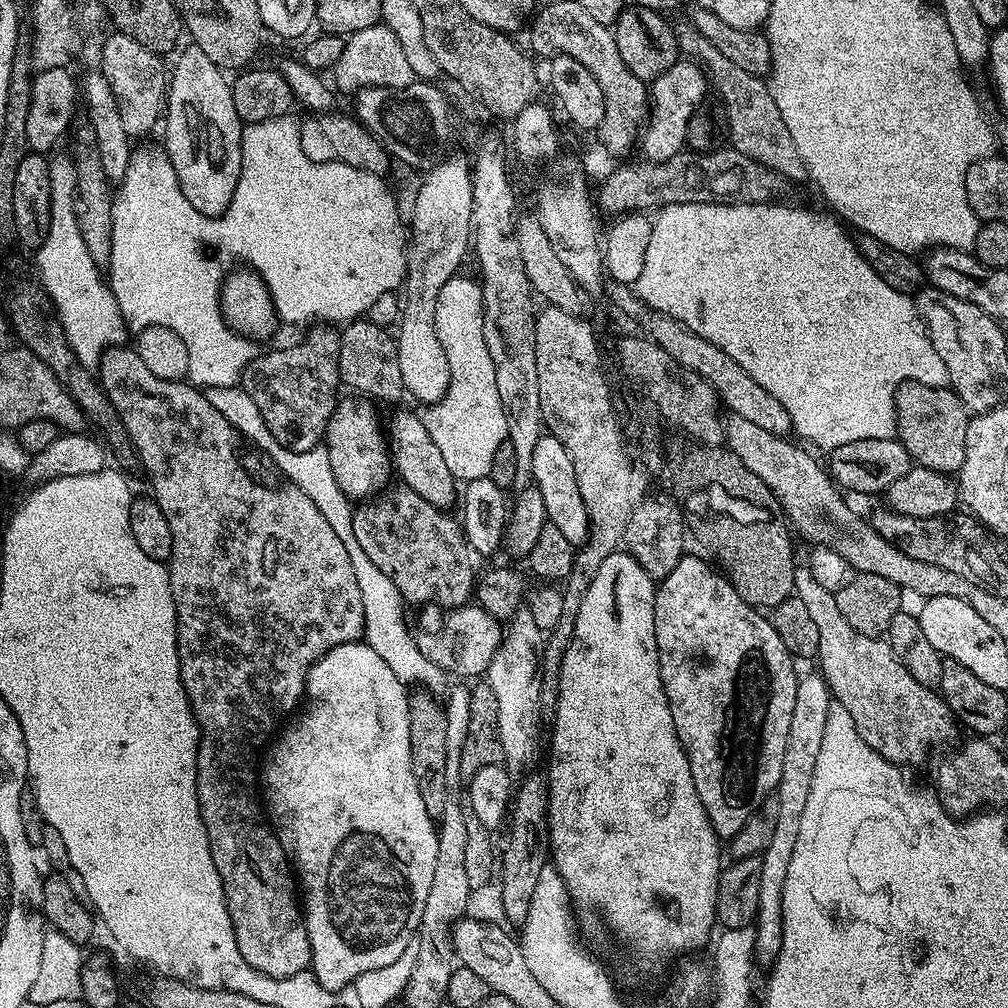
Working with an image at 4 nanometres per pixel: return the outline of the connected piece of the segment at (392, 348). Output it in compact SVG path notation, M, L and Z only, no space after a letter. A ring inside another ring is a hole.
M357 318L345 328L348 329L340 332L338 358L341 385L345 389L353 388L356 391L352 391L353 393L371 398L373 401L385 400L386 403L392 404L395 400L405 399L406 393L398 366L395 339L391 335L388 337L378 325L371 324L368 318Z

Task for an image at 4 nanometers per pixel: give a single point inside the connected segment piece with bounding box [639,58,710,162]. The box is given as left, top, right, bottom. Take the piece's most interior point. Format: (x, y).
(674, 96)

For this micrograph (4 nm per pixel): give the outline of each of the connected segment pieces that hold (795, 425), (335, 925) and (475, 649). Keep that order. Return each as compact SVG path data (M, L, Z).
M776 202L766 204L667 204L659 209L652 220L650 246L646 246L646 266L634 285L634 292L640 303L653 308L653 313L684 324L691 332L708 340L718 350L725 352L750 376L753 382L762 386L786 410L792 423L792 432L809 440L816 448L831 450L846 446L846 442L858 442L866 438L890 440L896 434L895 412L892 400L901 384L915 382L930 388L942 388L948 384L946 362L938 358L932 343L922 331L916 314L915 303L905 293L894 290L874 274L871 264L861 256L855 243L843 232L839 223L834 224L820 216L802 212L796 208L779 208Z
M366 642L340 644L339 647L330 649L308 672L308 709L299 713L300 721L293 728L285 727L279 733L280 741L271 745L272 757L268 760L268 769L265 772L263 769L262 772L262 800L266 805L266 815L276 837L280 839L280 845L294 865L294 872L302 889L302 915L312 947L310 972L320 987L329 990L346 986L348 988L367 971L393 967L392 963L407 950L408 943L411 945L417 935L423 906L430 891L430 882L433 881L435 855L438 853L438 828L419 796L418 783L415 782L414 771L411 770L408 714L410 698L404 691L404 681L397 678L394 670L390 670L390 666L386 666L386 662L382 662L382 658L378 658L378 654L374 654L374 650Z
M465 606L451 609L445 615L442 627L433 632L436 632L433 636L419 637L418 643L422 654L434 662L441 673L483 677L500 646L502 624L479 606Z

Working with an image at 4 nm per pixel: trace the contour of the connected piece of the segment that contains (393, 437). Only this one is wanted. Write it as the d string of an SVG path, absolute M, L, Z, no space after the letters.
M396 412L386 424L386 447L390 453L390 464L395 475L400 475L399 483L409 492L418 494L430 506L451 509L451 504L458 500L458 481L452 476L450 469L442 458L441 451L427 433L421 417L415 412Z

